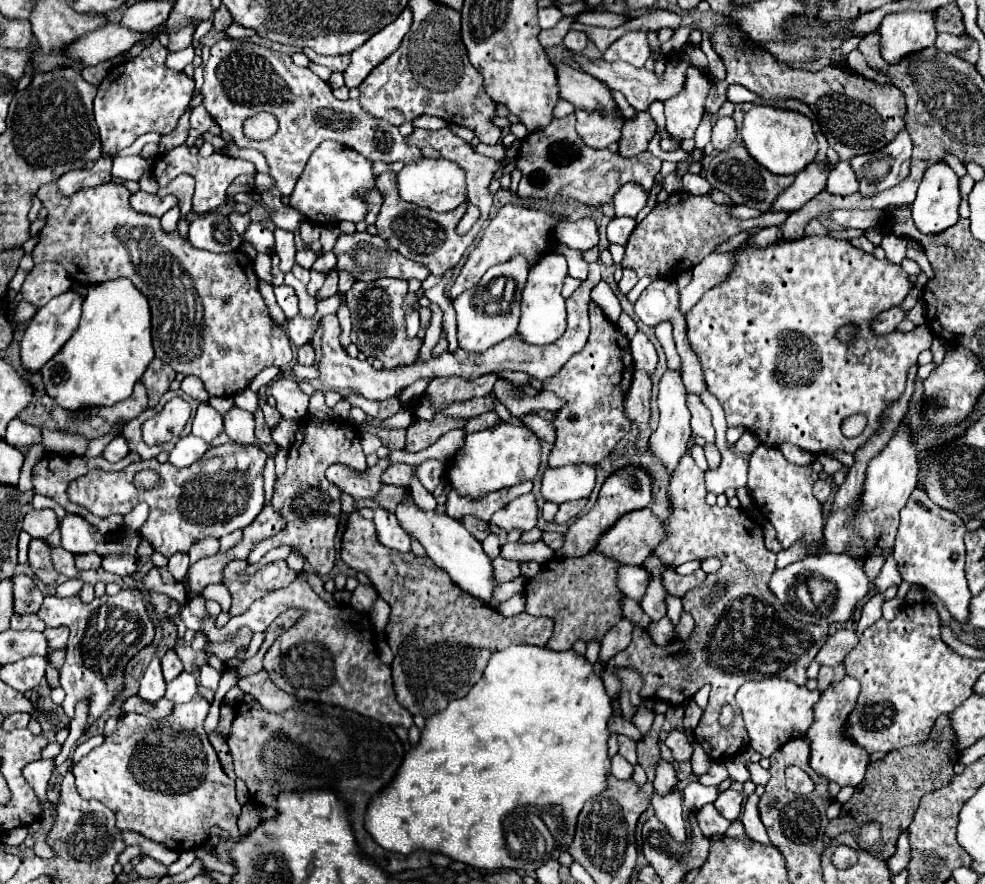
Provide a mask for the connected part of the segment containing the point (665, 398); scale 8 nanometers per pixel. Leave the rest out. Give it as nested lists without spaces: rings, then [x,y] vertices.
[[[666,372],[658,386],[658,408],[660,408],[660,422],[658,428],[650,436],[650,452],[662,462],[666,472],[672,476],[678,468],[680,458],[686,452],[686,444],[690,438],[690,412],[686,406],[686,388],[682,382],[680,372]]]

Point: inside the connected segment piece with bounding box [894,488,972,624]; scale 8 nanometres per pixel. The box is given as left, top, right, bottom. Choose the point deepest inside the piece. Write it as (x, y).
(929, 549)

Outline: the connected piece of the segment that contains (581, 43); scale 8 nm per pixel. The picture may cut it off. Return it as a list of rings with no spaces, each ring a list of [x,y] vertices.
[[[570,30],[570,32],[566,34],[566,38],[564,38],[564,46],[566,46],[568,50],[574,50],[574,52],[584,50],[586,44],[588,44],[586,34],[584,34],[584,32],[578,32],[578,30]]]

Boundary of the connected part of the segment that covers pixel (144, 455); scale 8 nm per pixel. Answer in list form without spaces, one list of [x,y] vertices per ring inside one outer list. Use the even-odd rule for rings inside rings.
[[[181,389],[173,391],[168,390],[163,396],[162,400],[159,401],[159,403],[156,405],[153,409],[147,409],[144,412],[142,412],[138,417],[131,420],[124,426],[124,430],[122,430],[122,436],[128,440],[128,446],[130,446],[130,450],[132,452],[138,453],[143,460],[149,460],[151,458],[155,458],[158,452],[152,452],[152,448],[147,446],[144,442],[142,442],[142,424],[148,420],[149,418],[156,415],[158,412],[160,412],[165,404],[169,402],[171,399],[175,397],[180,397],[187,401],[192,409],[192,415],[189,421],[187,422],[186,426],[184,427],[184,430],[182,431],[181,437],[188,436],[191,434],[191,428],[192,428],[192,419],[197,411],[197,408],[201,404],[201,402],[195,400],[194,398],[190,398],[188,394],[185,394],[182,392]]]

